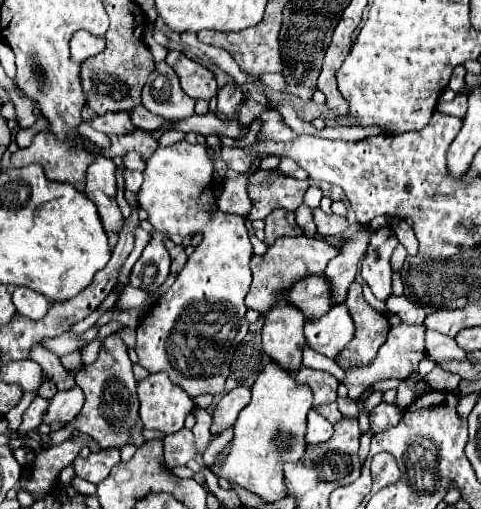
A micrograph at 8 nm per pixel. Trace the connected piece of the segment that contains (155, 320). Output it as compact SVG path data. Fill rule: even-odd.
M181 140L173 146L157 148L151 154L143 172L145 182L139 190L141 208L147 210L153 228L164 234L187 232L187 235L201 233L203 236L201 244L195 246L193 256L189 256L187 264L179 272L179 278L137 326L135 346L139 364L145 370L167 372L171 382L179 384L191 398L223 392L233 352L249 332L243 300L251 286L249 260L253 248L245 228L245 218L225 214L219 208L212 212L208 207L216 201L211 174L213 164L207 146L187 144ZM201 342L213 342L217 354L195 356Z

